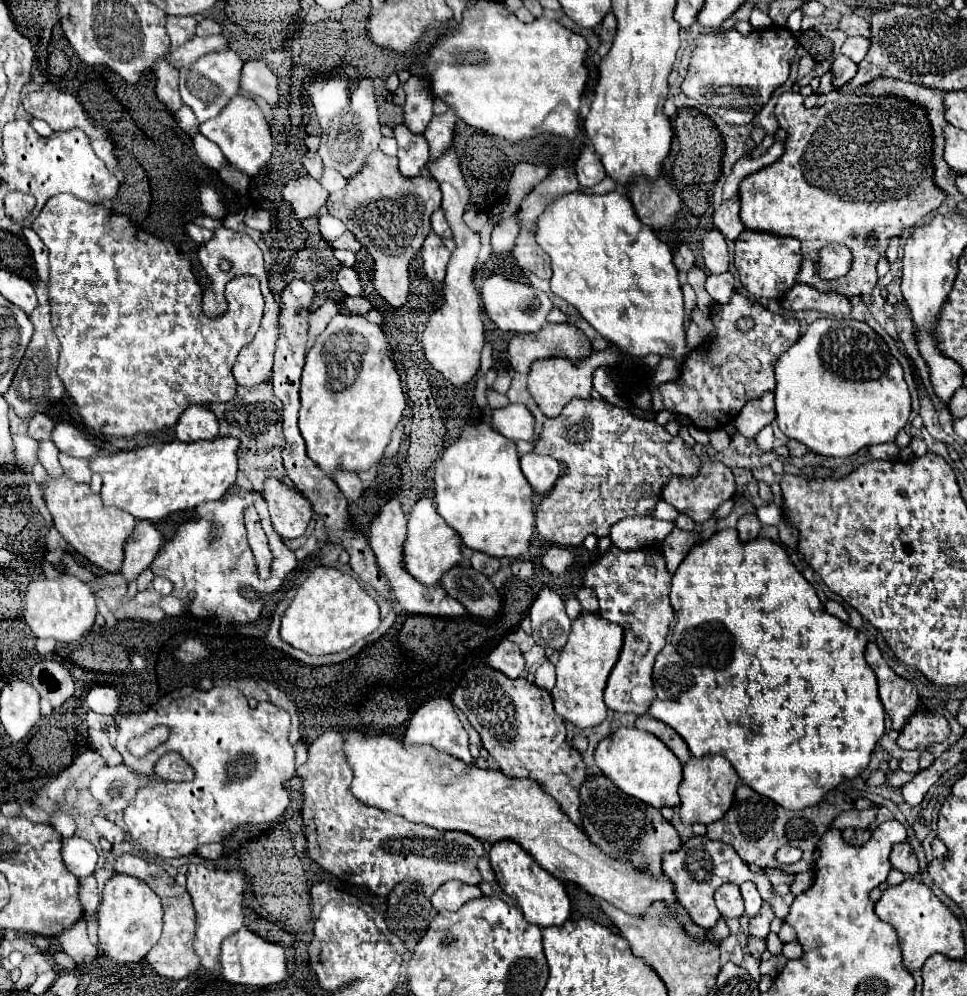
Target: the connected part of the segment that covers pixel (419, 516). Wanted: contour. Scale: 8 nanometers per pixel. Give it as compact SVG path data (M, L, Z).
M422 498L414 504L408 518L408 534L404 542L404 568L410 576L420 580L420 584L436 584L444 572L460 562L460 538L458 534L444 524L440 514L436 512L434 498Z

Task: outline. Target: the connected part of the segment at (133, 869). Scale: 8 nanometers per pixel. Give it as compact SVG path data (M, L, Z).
M122 854L116 862L114 862L114 870L118 874L130 874L140 878L142 882L146 882L156 896L162 900L162 910L164 910L164 932L160 936L160 940L156 942L156 946L146 954L146 962L164 978L172 978L172 980L180 980L192 972L198 970L200 960L192 948L194 942L194 932L196 932L196 912L192 908L192 900L190 894L186 892L184 886L180 886L162 866L146 862L140 856L132 856L132 854Z

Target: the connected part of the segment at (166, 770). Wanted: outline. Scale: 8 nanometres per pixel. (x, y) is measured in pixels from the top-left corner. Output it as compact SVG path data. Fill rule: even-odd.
M176 752L162 754L160 760L154 766L154 778L156 780L170 780L170 782L184 782L194 778L194 770L182 762L182 758Z

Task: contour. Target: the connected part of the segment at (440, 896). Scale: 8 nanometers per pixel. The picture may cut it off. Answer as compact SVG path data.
M448 880L434 892L430 900L432 900L432 906L440 912L440 910L458 910L468 900L474 900L480 896L482 896L482 890L478 886L468 886L460 880Z

